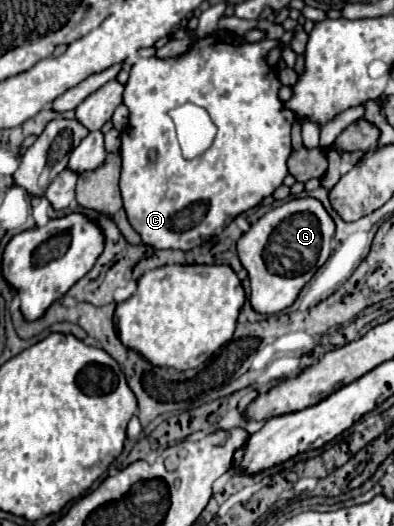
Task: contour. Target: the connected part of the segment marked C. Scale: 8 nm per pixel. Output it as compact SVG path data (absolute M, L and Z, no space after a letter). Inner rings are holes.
M211 34L211 36L205 36L201 40L197 40L183 56L177 56L177 58L167 58L167 60L161 60L161 58L145 58L145 60L139 60L133 64L131 72L129 72L129 82L125 84L125 92L123 92L123 102L125 106L129 108L129 128L125 128L121 132L121 160L123 160L123 168L121 168L121 180L119 180L119 188L121 188L121 198L123 198L123 208L127 212L127 218L129 218L129 224L133 226L133 230L141 236L141 242L155 248L155 250L167 250L167 248L173 248L173 250L191 250L199 244L203 244L205 240L209 240L217 230L225 228L235 216L259 206L263 202L263 198L271 196L275 192L275 188L279 188L283 184L283 178L287 176L287 158L291 154L291 126L295 122L295 114L291 110L285 110L283 108L283 102L279 100L279 80L273 72L273 68L265 62L265 56L271 48L277 46L277 40L261 40L261 42L247 42L243 38L235 38L235 36L229 36L229 34ZM185 102L193 102L197 106L203 106L213 122L217 124L219 132L217 132L217 138L213 142L213 146L199 158L195 160L185 160L183 154L181 154L181 148L179 148L179 142L177 142L177 136L175 136L175 124L173 120L169 120L169 110L179 106L179 104L185 104Z

